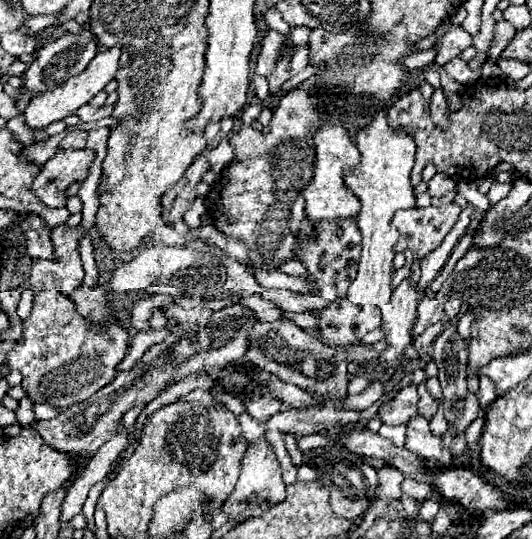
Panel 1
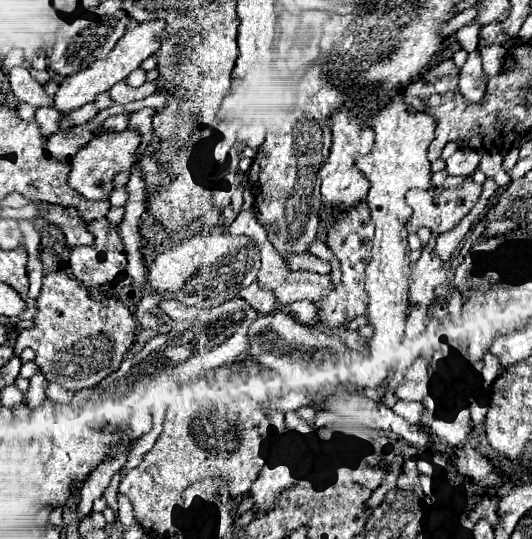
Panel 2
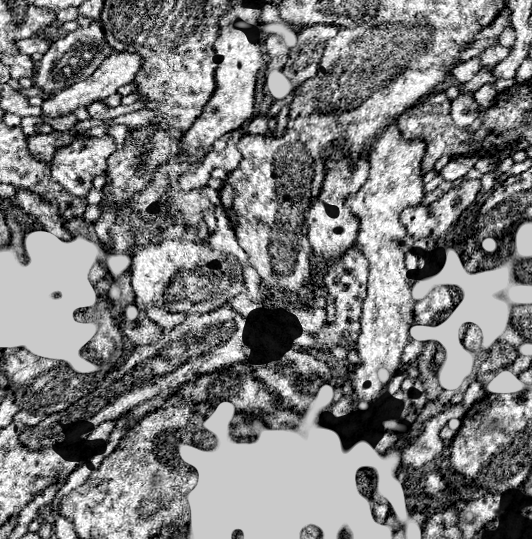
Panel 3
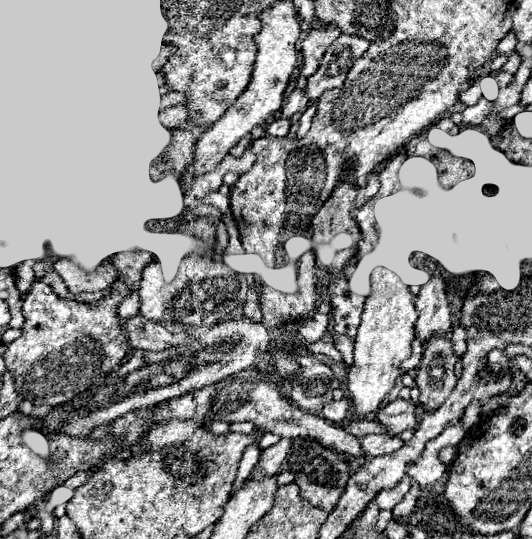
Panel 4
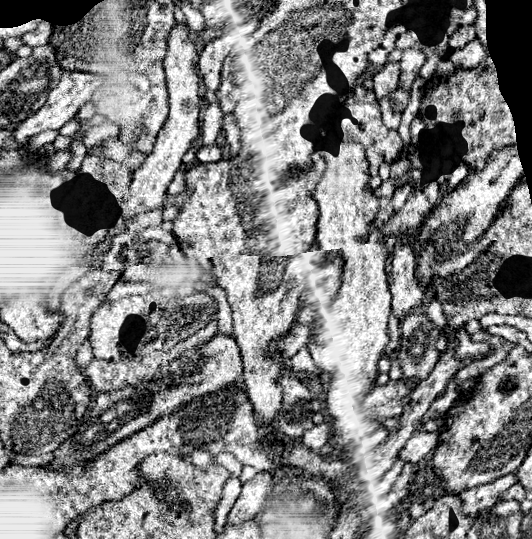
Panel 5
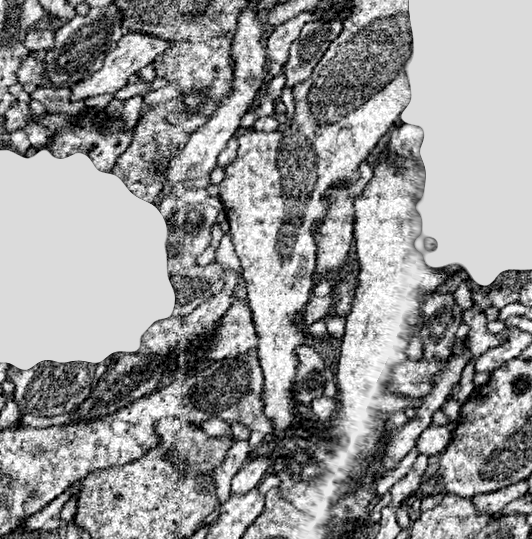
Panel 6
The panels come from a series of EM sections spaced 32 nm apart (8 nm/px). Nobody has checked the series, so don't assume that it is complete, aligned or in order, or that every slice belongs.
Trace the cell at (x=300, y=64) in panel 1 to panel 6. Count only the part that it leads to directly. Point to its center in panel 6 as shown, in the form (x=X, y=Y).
(x=306, y=53)

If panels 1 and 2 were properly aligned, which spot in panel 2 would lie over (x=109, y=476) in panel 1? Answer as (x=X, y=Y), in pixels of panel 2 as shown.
(x=132, y=461)

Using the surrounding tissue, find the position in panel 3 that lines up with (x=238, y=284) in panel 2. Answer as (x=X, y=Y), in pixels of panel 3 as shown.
(x=225, y=296)

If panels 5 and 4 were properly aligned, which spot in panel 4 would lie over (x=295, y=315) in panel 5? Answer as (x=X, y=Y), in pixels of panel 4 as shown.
(x=316, y=303)

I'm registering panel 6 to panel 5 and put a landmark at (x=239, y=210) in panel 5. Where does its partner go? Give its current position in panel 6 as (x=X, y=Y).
(x=281, y=182)

